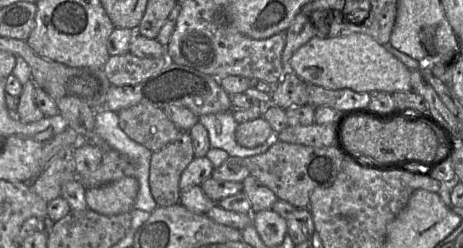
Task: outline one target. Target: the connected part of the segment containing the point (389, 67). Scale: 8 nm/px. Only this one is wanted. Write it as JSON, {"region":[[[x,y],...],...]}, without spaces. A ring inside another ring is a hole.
{"region":[[[364,33],[337,37],[317,35],[294,52],[288,70],[305,83],[330,90],[351,89],[355,92],[412,92],[411,70],[383,45]]]}

